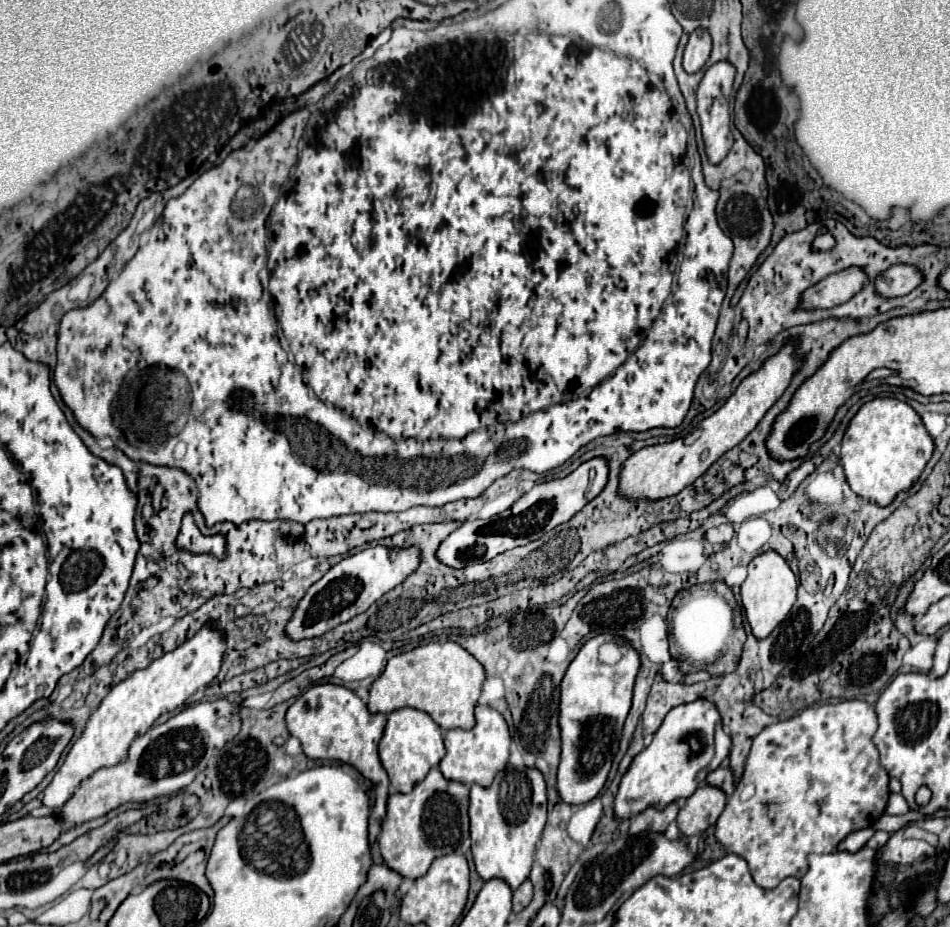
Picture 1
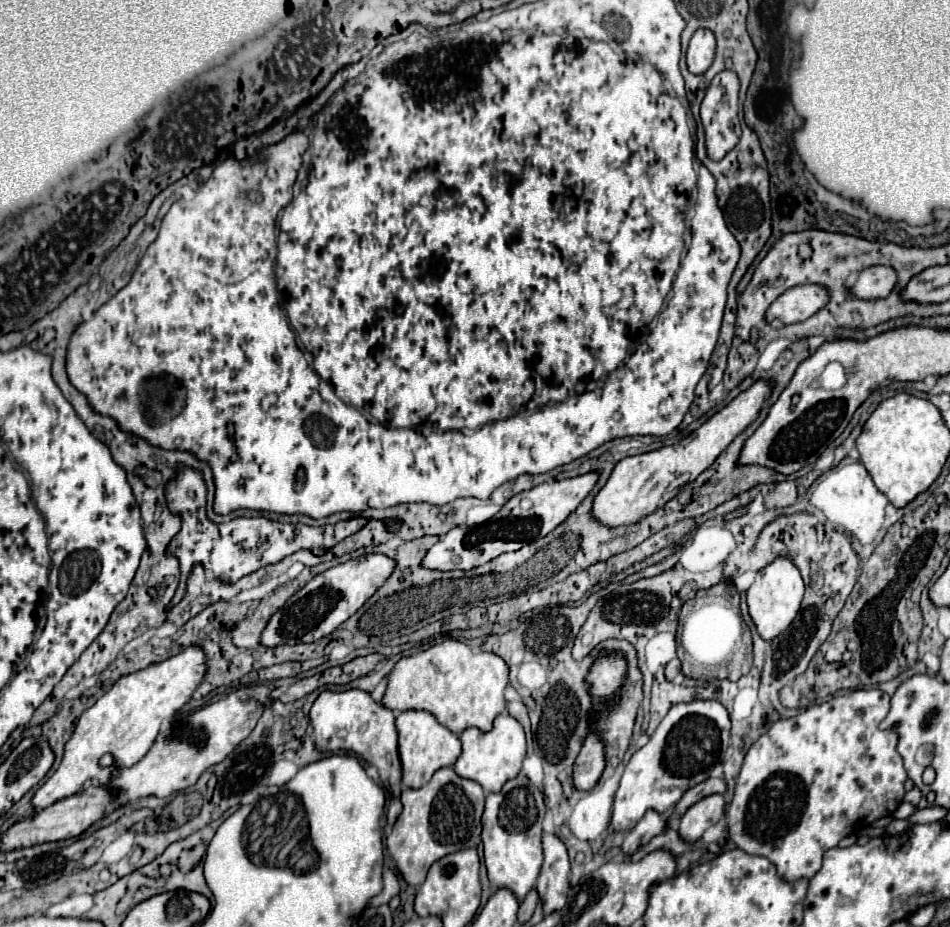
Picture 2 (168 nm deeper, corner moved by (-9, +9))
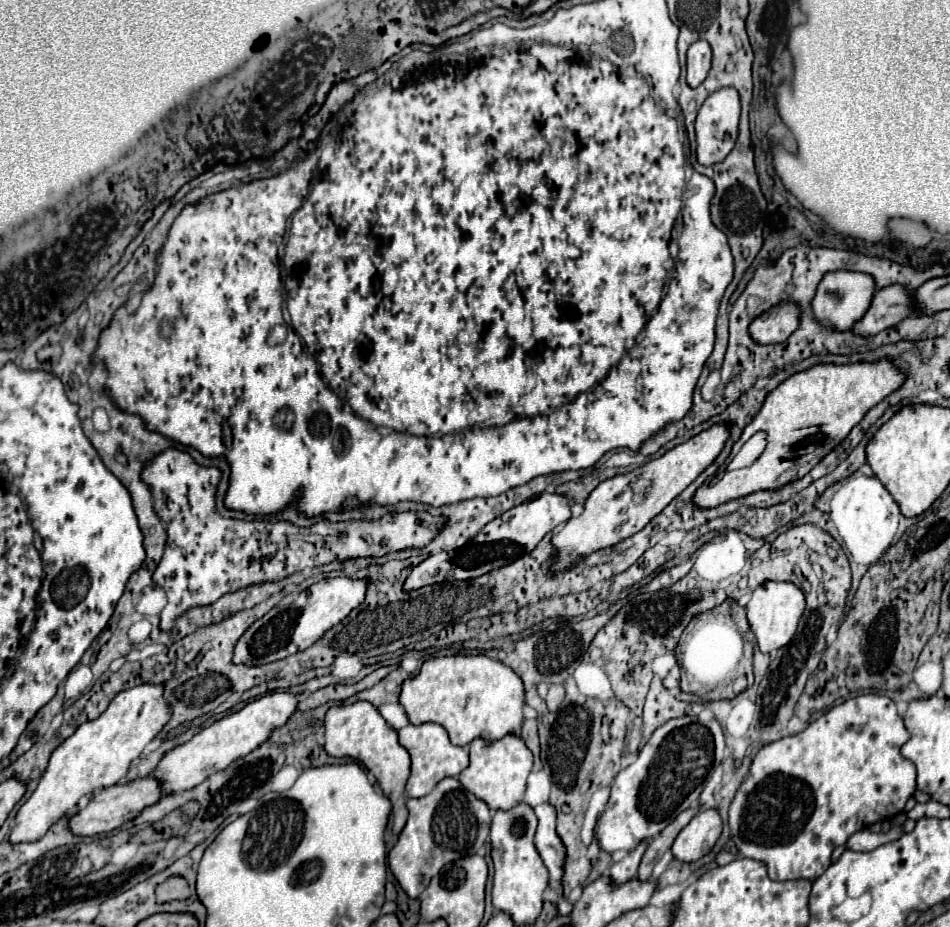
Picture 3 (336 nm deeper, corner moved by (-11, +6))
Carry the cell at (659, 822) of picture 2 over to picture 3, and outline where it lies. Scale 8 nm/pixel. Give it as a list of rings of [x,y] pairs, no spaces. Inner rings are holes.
[[[640,843],[634,851],[630,851],[620,863],[614,863],[610,867],[610,883],[612,885],[620,885],[620,883],[626,883],[630,881],[634,875],[636,875],[636,869],[640,865],[640,859],[644,855],[644,849],[646,849],[646,843]]]

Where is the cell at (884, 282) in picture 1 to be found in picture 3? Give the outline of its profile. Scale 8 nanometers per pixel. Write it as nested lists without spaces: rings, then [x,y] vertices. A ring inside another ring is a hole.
[[[832,271],[824,275],[820,281],[816,295],[812,299],[812,313],[818,323],[826,323],[836,331],[848,331],[870,307],[870,301],[874,297],[874,279],[864,273],[852,273],[852,271]]]

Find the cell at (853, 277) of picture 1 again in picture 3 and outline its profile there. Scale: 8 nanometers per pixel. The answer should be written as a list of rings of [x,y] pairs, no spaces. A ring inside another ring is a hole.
[[[780,303],[776,307],[764,311],[760,317],[756,317],[750,323],[748,333],[760,345],[782,343],[784,339],[788,339],[792,335],[792,331],[796,331],[798,315],[800,315],[800,311],[798,311],[796,303]]]

